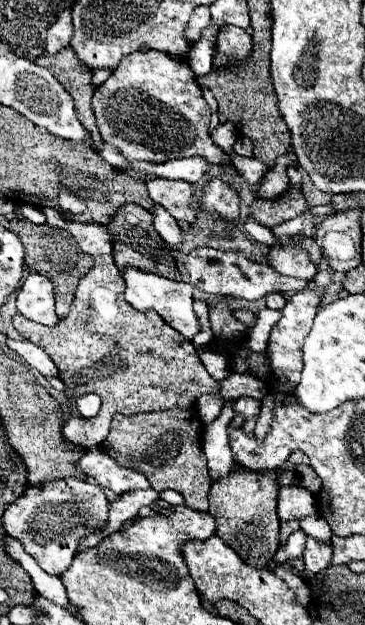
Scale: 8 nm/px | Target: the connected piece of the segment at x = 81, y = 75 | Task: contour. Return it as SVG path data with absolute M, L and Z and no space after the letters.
M71 47L59 51L59 55L43 55L35 63L45 67L45 69L49 69L51 75L73 97L77 117L79 117L81 125L89 131L91 139L95 141L93 149L99 151L101 137L99 137L99 131L97 131L97 125L95 125L95 115L93 115L93 107L91 107L91 97L93 97L93 93L97 89L97 87L91 87L93 85L91 83L93 71L77 57L77 53Z

